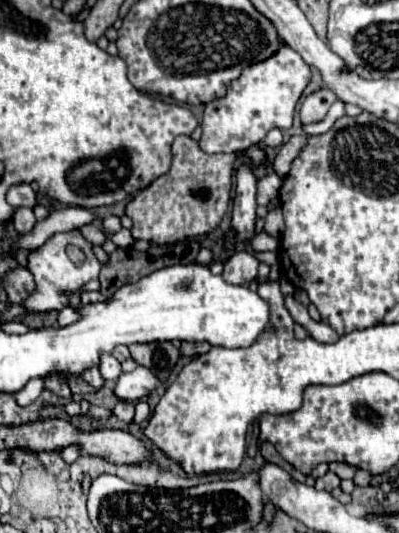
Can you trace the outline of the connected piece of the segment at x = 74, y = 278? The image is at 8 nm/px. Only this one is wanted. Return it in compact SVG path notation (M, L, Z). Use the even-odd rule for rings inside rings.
M71 230L71 232L63 232L63 234L55 234L51 236L41 248L37 248L31 256L29 256L29 264L27 268L31 270L33 278L35 278L35 284L37 284L37 290L25 300L25 308L31 310L31 312L47 312L47 310L61 310L67 306L69 302L69 294L79 290L85 282L93 280L99 276L99 260L95 258L93 250L91 250L91 242L83 240L81 232L79 230ZM69 244L75 244L77 248L81 248L85 252L85 264L81 266L75 266L69 258L67 258L67 252L65 248Z

